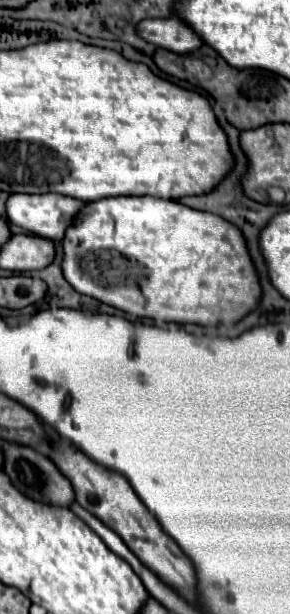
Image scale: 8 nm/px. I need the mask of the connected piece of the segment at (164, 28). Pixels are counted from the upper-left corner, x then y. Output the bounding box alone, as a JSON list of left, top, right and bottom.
[137,18,201,52]

